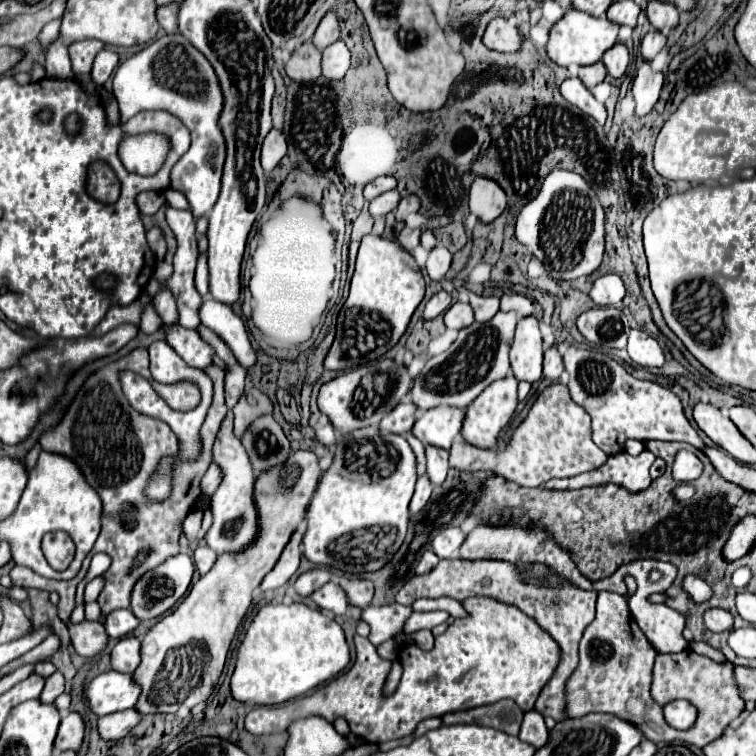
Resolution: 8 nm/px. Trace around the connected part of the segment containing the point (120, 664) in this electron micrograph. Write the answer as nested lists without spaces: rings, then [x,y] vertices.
[[[134,636],[120,638],[120,642],[112,648],[110,662],[112,662],[112,670],[132,674],[140,662],[140,640]]]

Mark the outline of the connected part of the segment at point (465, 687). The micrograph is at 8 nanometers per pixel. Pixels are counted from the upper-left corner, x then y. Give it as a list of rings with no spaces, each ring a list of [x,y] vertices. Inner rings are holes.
[[[486,596],[462,600],[468,616],[456,618],[448,630],[436,638],[430,652],[422,652],[406,642],[398,648],[404,674],[394,694],[384,694],[386,676],[392,663],[382,660],[368,638],[356,636],[356,662],[344,674],[318,688],[314,694],[300,696],[280,706],[254,708],[246,716],[246,730],[254,736],[286,732],[290,722],[308,716],[322,716],[328,722],[344,718],[352,734],[364,742],[388,742],[410,736],[418,722],[444,716],[448,712],[468,710],[494,704],[498,700],[514,700],[522,712],[530,712],[542,686],[550,682],[560,662],[560,646],[540,630],[540,626],[516,606]]]

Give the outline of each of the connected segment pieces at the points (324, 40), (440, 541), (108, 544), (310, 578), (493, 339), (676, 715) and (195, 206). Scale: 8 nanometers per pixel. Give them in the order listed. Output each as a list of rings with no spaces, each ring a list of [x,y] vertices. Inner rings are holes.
[[[330,10],[326,12],[326,16],[320,20],[316,32],[314,32],[314,38],[312,38],[312,44],[318,48],[318,50],[324,50],[328,44],[336,42],[340,36],[340,26],[338,26],[338,18],[336,14]]]
[[[446,528],[434,536],[432,550],[438,558],[458,558],[458,550],[464,540],[466,534],[460,528]]]
[[[134,348],[130,354],[118,358],[116,362],[110,362],[104,368],[92,372],[86,378],[86,382],[82,384],[82,388],[78,390],[74,402],[70,402],[70,406],[66,408],[62,420],[56,426],[46,428],[40,434],[42,450],[50,450],[50,452],[64,454],[64,456],[72,458],[82,468],[88,482],[100,492],[100,498],[104,504],[104,516],[102,516],[102,532],[96,540],[96,546],[86,556],[78,576],[74,580],[68,580],[68,582],[46,580],[46,578],[34,574],[30,568],[22,568],[22,566],[14,566],[10,572],[14,586],[22,586],[26,590],[38,588],[38,590],[46,590],[46,592],[58,592],[58,596],[60,596],[58,616],[64,620],[64,624],[68,627],[75,652],[84,658],[94,658],[102,650],[106,650],[106,646],[108,646],[108,636],[106,636],[104,626],[102,626],[104,618],[106,618],[104,614],[110,614],[112,610],[118,610],[118,608],[130,608],[130,594],[132,594],[134,582],[138,582],[138,578],[146,570],[160,566],[162,562],[166,562],[166,558],[172,558],[174,554],[180,552],[178,540],[182,534],[182,522],[188,516],[188,512],[196,506],[196,502],[200,500],[200,494],[202,494],[200,480],[206,474],[208,466],[212,464],[212,446],[214,446],[216,434],[220,430],[220,424],[226,416],[224,372],[218,366],[206,368],[206,372],[210,374],[210,378],[214,382],[214,400],[212,400],[208,416],[202,424],[202,430],[200,430],[202,440],[204,440],[202,456],[194,464],[182,464],[176,468],[174,490],[166,502],[162,502],[160,506],[158,504],[142,504],[142,488],[146,486],[148,472],[156,466],[160,456],[174,456],[178,452],[178,442],[176,442],[176,436],[170,430],[170,426],[166,426],[160,420],[152,420],[152,418],[138,414],[124,400],[120,384],[118,384],[118,372],[126,370],[126,368],[132,368],[140,376],[148,378],[154,386],[158,384],[158,382],[154,382],[154,378],[150,376],[150,370],[148,370],[148,350]],[[144,546],[152,548],[146,564],[136,568],[132,574],[124,576],[128,572],[128,566],[130,566],[134,554]],[[98,552],[104,552],[112,558],[112,564],[110,564],[112,580],[104,580],[104,588],[100,592],[100,608],[102,608],[100,620],[71,624],[70,612],[74,610],[76,586],[86,578],[90,558]]]
[[[316,568],[316,570],[308,570],[304,574],[298,576],[298,580],[294,582],[294,590],[300,596],[310,596],[314,590],[322,588],[326,582],[330,582],[332,572],[326,568]]]
[[[498,312],[490,322],[474,322],[468,328],[462,328],[452,346],[446,352],[432,356],[424,364],[422,374],[414,378],[414,386],[410,388],[412,402],[420,410],[430,410],[436,406],[466,408],[486,386],[510,372],[508,350],[514,338],[516,322],[518,316],[514,312]]]
[[[676,700],[676,702],[664,706],[664,718],[674,728],[688,730],[696,722],[696,714],[698,714],[698,710],[694,710],[694,706],[686,700]]]
[[[182,34],[162,36],[148,48],[122,62],[114,74],[112,85],[119,105],[120,125],[140,110],[168,110],[178,116],[184,126],[188,126],[192,134],[192,146],[172,168],[170,188],[186,196],[190,212],[196,220],[206,216],[206,212],[210,212],[218,200],[226,156],[224,138],[216,124],[222,110],[222,92],[208,60],[198,54],[198,50]]]

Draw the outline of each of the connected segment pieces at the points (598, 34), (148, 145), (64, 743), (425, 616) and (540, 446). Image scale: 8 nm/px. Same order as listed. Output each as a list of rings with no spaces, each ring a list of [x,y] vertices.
[[[570,8],[550,28],[550,36],[548,36],[548,44],[546,44],[546,54],[558,66],[570,66],[570,64],[588,66],[588,64],[598,62],[602,58],[602,54],[608,48],[614,46],[616,34],[618,34],[618,24],[610,22],[606,16],[604,18],[596,18],[596,16],[590,16],[586,12],[578,12],[574,8]]]
[[[146,132],[146,134],[128,134],[122,138],[118,146],[118,156],[126,170],[140,174],[140,176],[152,176],[160,170],[160,166],[166,162],[166,154],[170,152],[170,140],[166,134],[158,132]]]
[[[70,712],[60,722],[54,748],[56,750],[78,750],[84,742],[84,734],[86,734],[86,726],[84,726],[82,716],[78,712]]]
[[[412,612],[412,616],[408,618],[404,632],[412,634],[418,630],[430,630],[442,622],[446,622],[448,612]]]
[[[552,384],[548,388],[544,388],[544,392],[536,398],[534,406],[530,408],[526,420],[516,428],[510,444],[500,450],[498,454],[492,454],[492,450],[482,450],[482,448],[474,448],[470,444],[464,444],[462,440],[454,440],[452,448],[450,448],[450,466],[460,470],[460,472],[476,472],[476,470],[494,470],[498,476],[504,476],[506,480],[512,480],[520,486],[530,486],[536,488],[542,482],[548,482],[552,478],[570,478],[582,472],[590,472],[596,470],[598,466],[602,466],[606,462],[604,452],[592,442],[591,418],[586,414],[586,410],[582,410],[568,394],[564,384]]]

